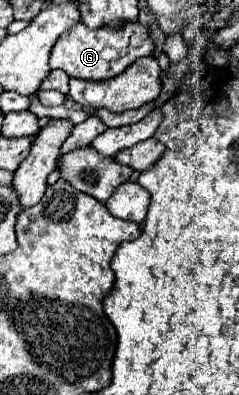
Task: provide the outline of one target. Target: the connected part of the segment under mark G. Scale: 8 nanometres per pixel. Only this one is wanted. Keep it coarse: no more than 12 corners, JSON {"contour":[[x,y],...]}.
{"contour":[[83,23],[55,43],[49,63],[103,81],[153,53],[139,23],[93,31]]}

